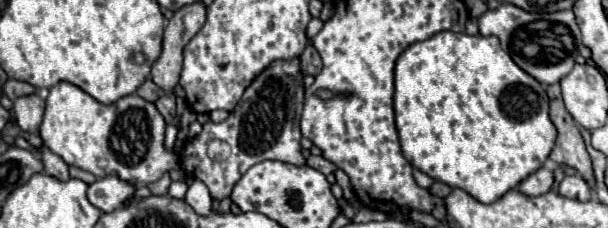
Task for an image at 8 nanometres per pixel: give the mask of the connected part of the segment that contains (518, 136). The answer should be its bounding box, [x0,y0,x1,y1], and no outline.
[394,32,558,204]

